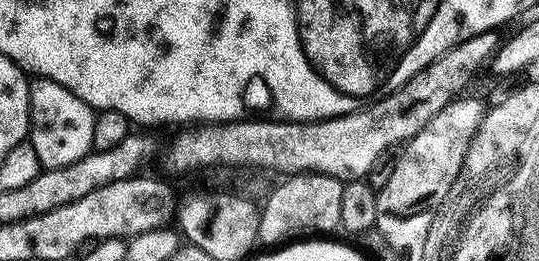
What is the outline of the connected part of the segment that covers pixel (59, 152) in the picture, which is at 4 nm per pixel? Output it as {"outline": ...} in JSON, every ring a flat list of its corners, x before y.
{"outline":[[38,78,30,86,29,143,34,149,43,169,68,167,89,155,94,148,95,109,90,107,72,90,45,78]]}

